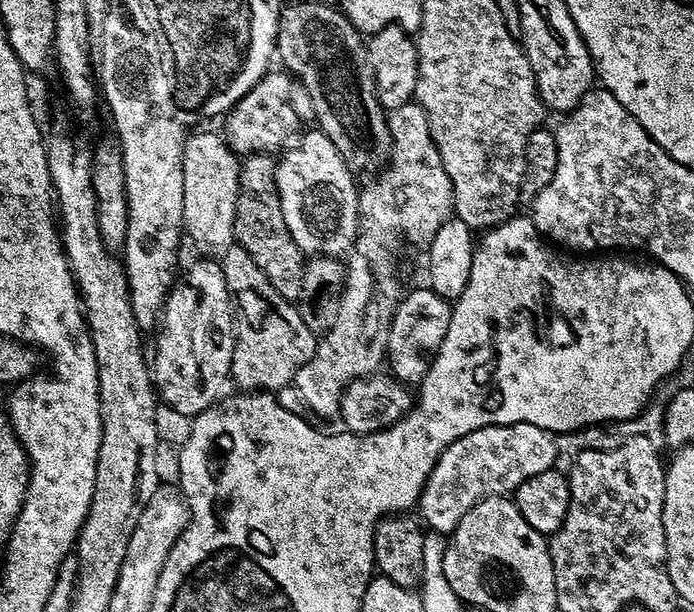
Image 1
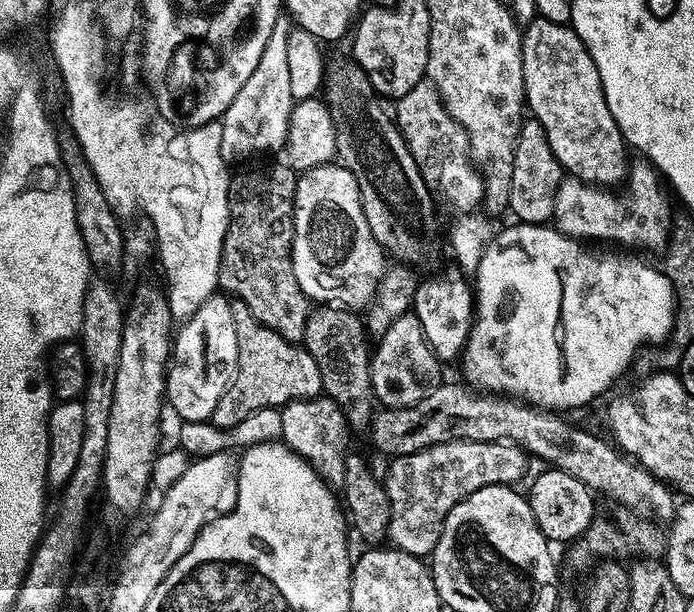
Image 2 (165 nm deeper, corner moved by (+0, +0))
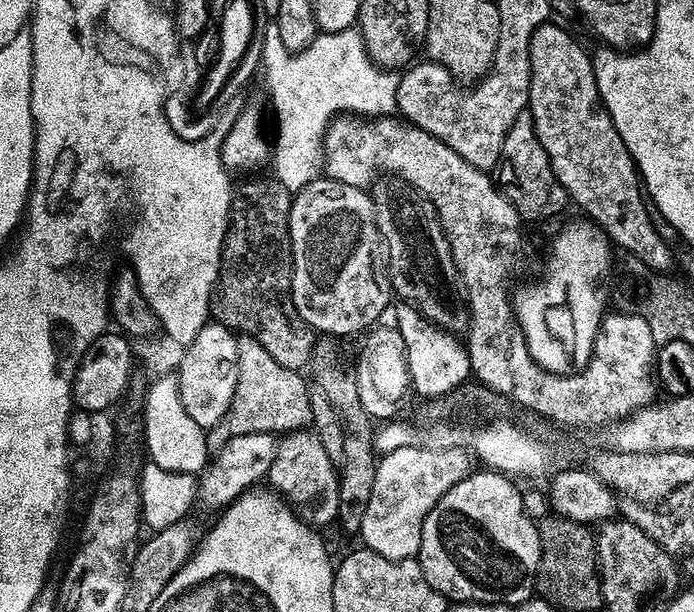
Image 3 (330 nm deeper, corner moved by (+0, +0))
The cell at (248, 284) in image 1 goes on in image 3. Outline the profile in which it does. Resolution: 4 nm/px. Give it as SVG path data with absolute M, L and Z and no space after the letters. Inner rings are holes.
M240 336L236 345L238 386L234 386L234 398L222 422L207 429L206 446L212 454L220 452L230 441L239 436L255 432L269 434L299 432L307 429L312 422L308 384L303 380L303 375L274 362L274 358L270 358L270 354L266 354L266 350L262 350L262 346L258 346L254 338Z

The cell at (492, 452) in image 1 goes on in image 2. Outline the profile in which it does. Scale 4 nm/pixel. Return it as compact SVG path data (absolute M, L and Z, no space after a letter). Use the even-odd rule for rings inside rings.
M451 440L430 446L421 452L397 456L391 461L382 483L389 498L389 528L387 539L391 547L421 558L431 557L442 534L446 514L474 490L495 484L519 485L530 463L524 449L503 440L474 442Z

